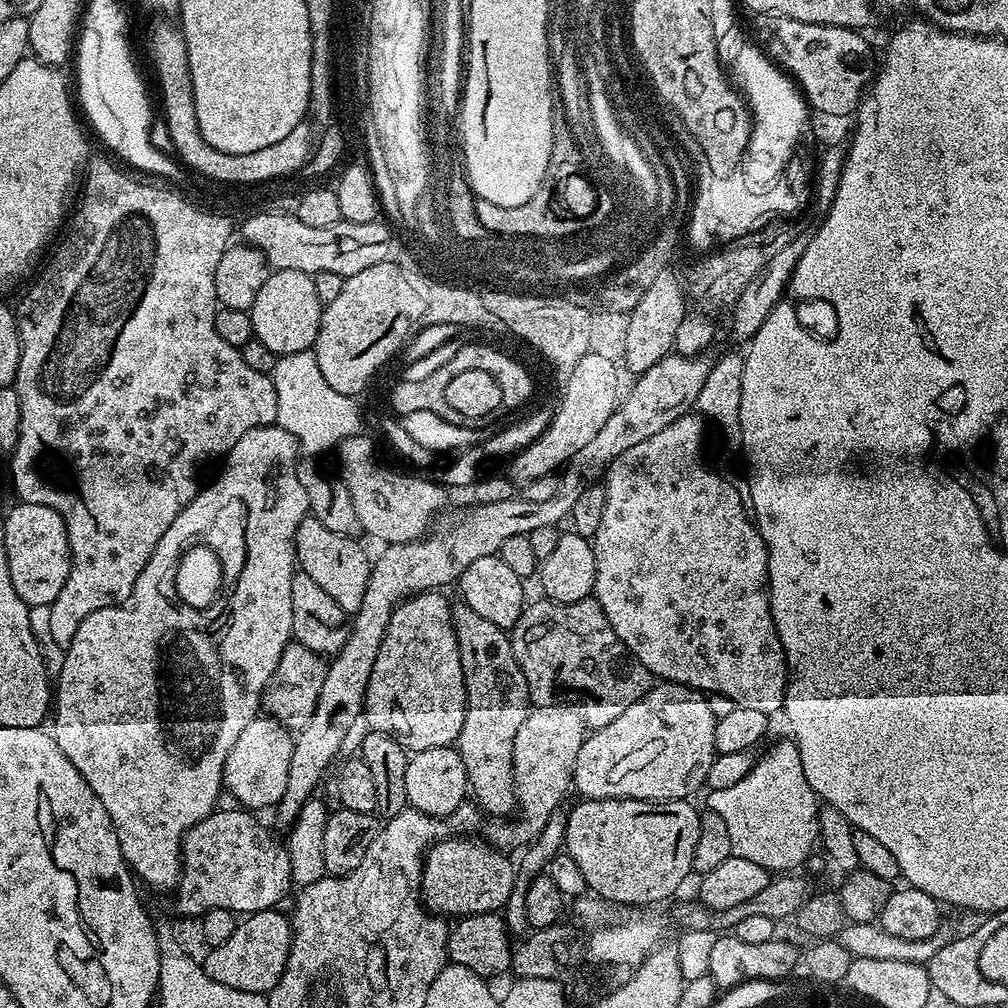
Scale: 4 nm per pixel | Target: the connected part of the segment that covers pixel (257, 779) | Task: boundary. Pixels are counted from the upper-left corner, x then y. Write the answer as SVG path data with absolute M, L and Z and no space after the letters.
M257 718L242 730L236 740L231 741L224 763L224 788L232 791L245 809L271 809L279 804L286 790L286 774L290 774L293 739L293 733L276 720Z

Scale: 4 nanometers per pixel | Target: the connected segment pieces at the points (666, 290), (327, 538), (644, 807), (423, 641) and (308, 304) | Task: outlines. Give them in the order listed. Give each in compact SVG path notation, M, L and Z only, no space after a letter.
M669 274L659 276L659 280L656 280L652 286L651 292L644 296L643 303L631 307L629 325L625 327L625 334L622 337L624 364L632 371L632 374L650 370L650 366L654 366L654 362L658 362L663 356L667 356L673 351L678 326L682 326L685 317L685 296L677 292L676 281Z
M305 518L296 530L296 563L299 571L309 575L311 581L326 590L346 614L353 614L360 607L372 570L370 556L368 558L356 542L353 537L326 530L326 526L315 518Z
M581 799L581 804L567 813L564 845L582 870L587 887L596 891L601 901L617 906L660 906L684 884L687 876L693 875L692 859L694 845L698 842L700 812L692 809L687 799L646 800L590 800Z
M440 590L420 592L394 608L370 670L363 705L367 727L394 738L408 752L449 747L466 718L466 684L452 625L453 605Z
M285 268L269 271L250 309L253 337L260 340L266 350L276 353L277 357L309 351L316 343L321 311L322 305L309 273Z

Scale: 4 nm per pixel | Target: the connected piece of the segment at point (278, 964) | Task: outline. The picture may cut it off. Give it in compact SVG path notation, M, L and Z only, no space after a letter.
M280 910L253 912L237 923L234 934L230 934L227 942L222 942L222 946L217 948L207 949L208 957L202 960L202 967L211 980L222 982L222 986L267 994L276 985L278 978L282 978L291 941L292 926L285 913L283 916Z

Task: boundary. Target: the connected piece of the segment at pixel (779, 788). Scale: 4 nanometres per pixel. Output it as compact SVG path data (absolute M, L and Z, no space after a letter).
M785 738L755 759L750 772L731 788L710 790L707 809L718 814L729 831L732 855L758 864L769 872L790 872L817 845L818 797L802 770L794 740Z

